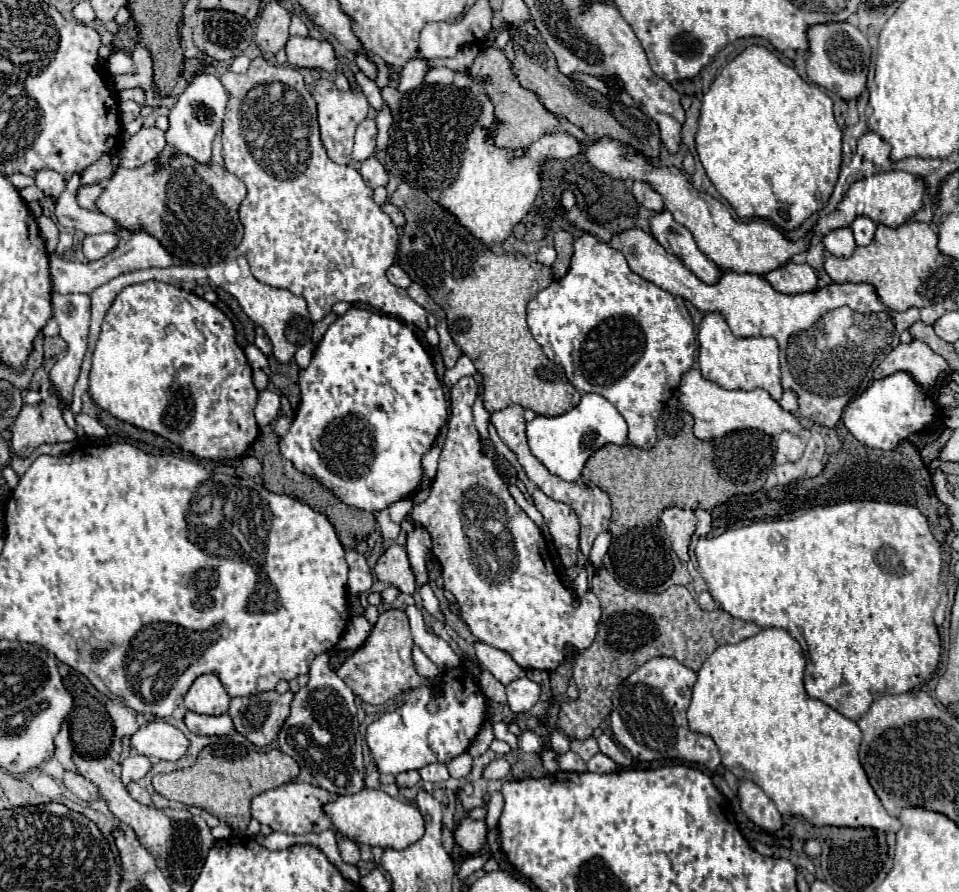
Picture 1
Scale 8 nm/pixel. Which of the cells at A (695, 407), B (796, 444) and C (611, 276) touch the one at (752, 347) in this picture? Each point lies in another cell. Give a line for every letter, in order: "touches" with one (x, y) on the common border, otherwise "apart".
A: touches (734, 389)
B: apart
C: touches (697, 346)

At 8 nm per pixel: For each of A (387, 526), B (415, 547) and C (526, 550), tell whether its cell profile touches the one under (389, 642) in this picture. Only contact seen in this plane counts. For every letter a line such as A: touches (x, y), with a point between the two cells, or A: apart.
A: apart
B: apart
C: apart

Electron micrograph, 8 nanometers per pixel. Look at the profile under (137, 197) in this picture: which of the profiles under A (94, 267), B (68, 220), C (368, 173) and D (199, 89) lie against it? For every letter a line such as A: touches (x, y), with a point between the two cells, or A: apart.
A: touches (159, 243)
B: touches (113, 221)
C: apart
D: touches (198, 161)

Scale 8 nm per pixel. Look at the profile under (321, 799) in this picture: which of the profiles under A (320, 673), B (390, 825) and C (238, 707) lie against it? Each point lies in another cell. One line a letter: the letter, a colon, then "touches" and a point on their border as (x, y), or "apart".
A: touches (327, 789)
B: touches (327, 813)
C: apart

